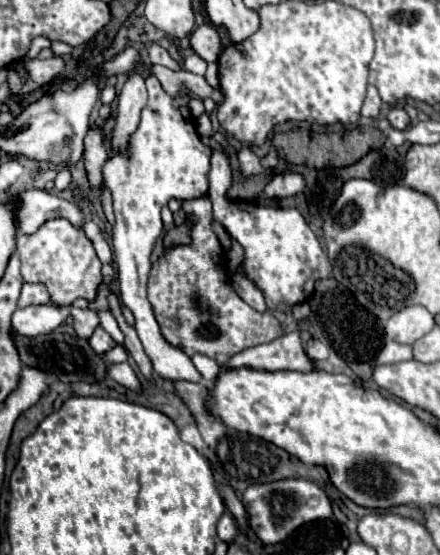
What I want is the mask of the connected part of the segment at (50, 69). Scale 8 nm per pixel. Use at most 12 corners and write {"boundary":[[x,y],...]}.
{"boundary":[[58,56],[18,62],[36,84],[44,86],[64,70]]}

